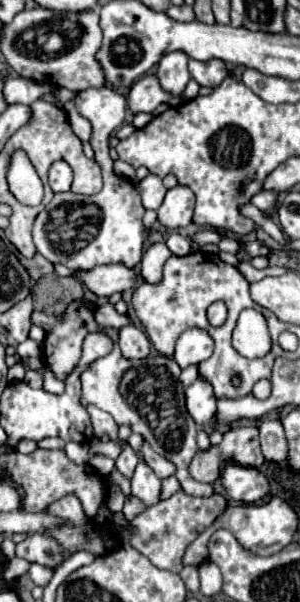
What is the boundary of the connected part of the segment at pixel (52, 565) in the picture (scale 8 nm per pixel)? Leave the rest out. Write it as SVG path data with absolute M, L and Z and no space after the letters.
M29 535L23 543L17 545L17 557L23 557L29 563L39 563L55 571L67 559L67 553L53 537Z

